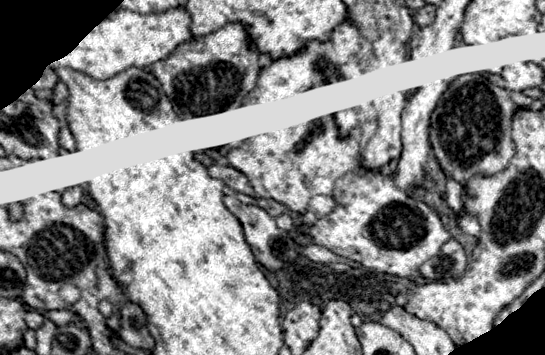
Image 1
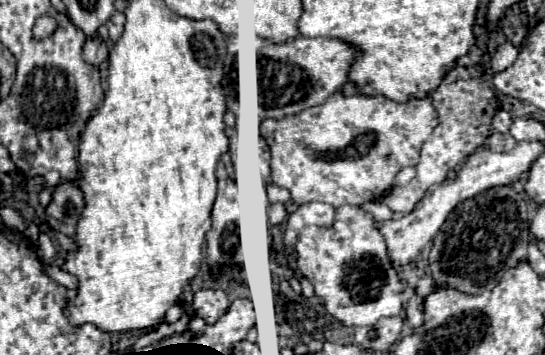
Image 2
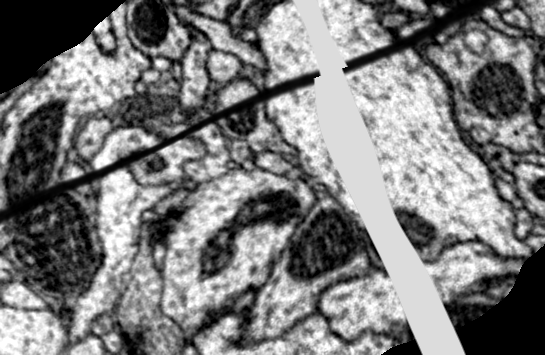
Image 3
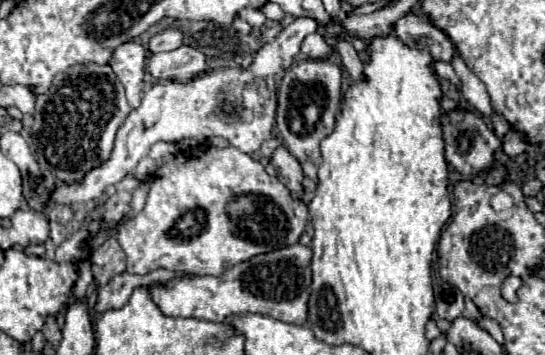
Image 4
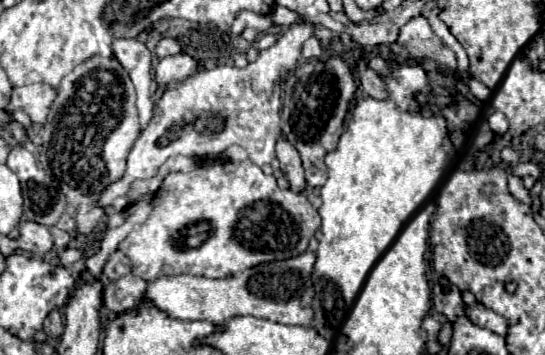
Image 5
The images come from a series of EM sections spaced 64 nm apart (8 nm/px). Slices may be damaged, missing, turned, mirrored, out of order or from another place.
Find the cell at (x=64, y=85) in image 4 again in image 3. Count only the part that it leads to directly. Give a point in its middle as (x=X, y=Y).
(x=55, y=251)

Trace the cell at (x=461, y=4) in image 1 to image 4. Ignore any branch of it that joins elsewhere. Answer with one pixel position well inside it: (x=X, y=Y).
(x=171, y=111)

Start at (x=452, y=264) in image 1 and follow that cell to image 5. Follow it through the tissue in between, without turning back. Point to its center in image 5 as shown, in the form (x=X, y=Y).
(x=167, y=47)

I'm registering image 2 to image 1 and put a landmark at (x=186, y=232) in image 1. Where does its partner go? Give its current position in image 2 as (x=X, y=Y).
(x=165, y=168)

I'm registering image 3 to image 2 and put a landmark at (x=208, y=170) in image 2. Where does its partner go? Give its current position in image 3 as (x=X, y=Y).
(x=301, y=143)

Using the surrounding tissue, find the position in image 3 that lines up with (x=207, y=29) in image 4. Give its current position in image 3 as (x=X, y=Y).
(x=122, y=110)

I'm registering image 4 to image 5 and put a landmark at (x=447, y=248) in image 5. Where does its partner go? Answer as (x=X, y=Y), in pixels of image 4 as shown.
(x=454, y=255)

